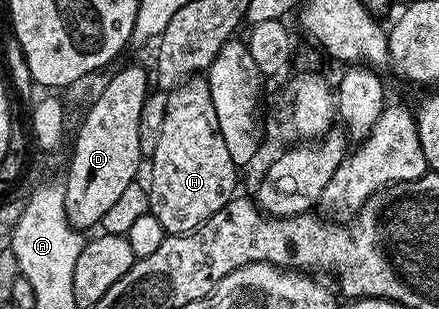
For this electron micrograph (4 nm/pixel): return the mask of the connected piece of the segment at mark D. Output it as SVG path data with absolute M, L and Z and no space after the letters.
M122 67L102 87L102 92L94 99L94 104L86 111L82 124L78 127L78 136L74 139L74 156L70 159L70 168L64 173L64 209L70 225L77 229L97 228L104 213L123 195L128 185L135 183L137 166L144 158L140 149L140 109L152 87L152 79L146 76L142 67Z

